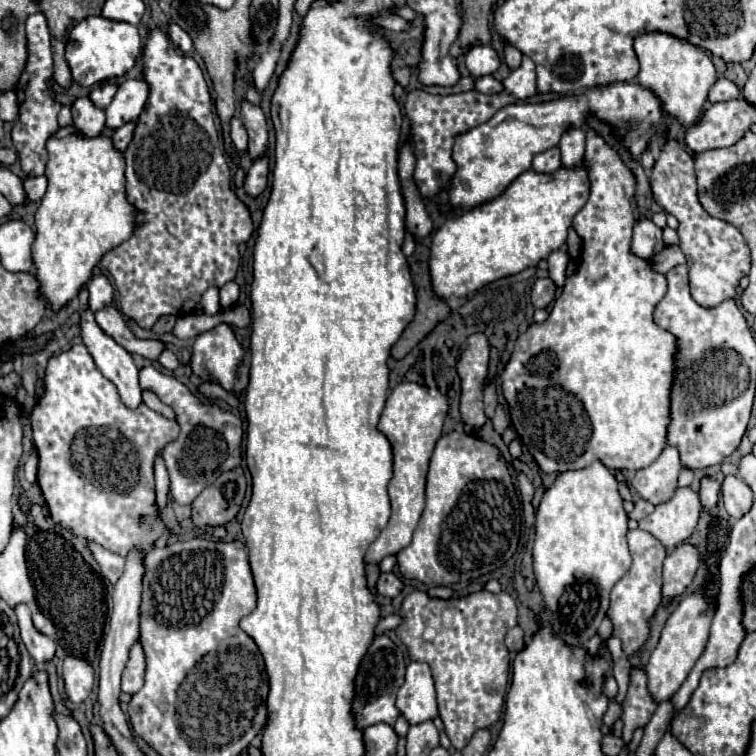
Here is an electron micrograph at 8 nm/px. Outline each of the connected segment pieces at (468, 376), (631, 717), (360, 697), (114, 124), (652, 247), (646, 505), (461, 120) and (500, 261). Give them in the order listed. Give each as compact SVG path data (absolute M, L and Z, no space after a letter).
M473 333L467 339L467 347L457 361L457 373L461 377L461 419L467 425L483 427L487 421L483 411L483 381L489 367L489 341L483 333Z
M635 667L629 673L629 691L625 701L621 703L621 721L623 721L623 737L629 741L637 727L645 727L657 709L655 697L647 689L647 673L643 667Z
M385 633L379 635L373 645L369 647L367 655L361 661L357 681L355 681L355 701L353 713L357 717L357 725L361 729L375 725L375 723L389 723L393 725L399 717L399 709L395 707L395 697L399 687L403 685L405 677L405 649L403 645L395 645Z
M125 79L111 105L105 109L107 111L107 127L117 129L127 121L135 121L139 113L143 111L143 105L147 103L149 97L149 83L141 79Z
M641 219L633 227L633 243L631 251L643 259L651 259L655 253L659 253L665 247L661 239L661 229L651 223L649 219Z
M637 499L637 501L635 501L635 509L629 513L629 517L641 521L641 519L647 517L649 513L653 513L653 509L655 509L655 505L649 503L647 499Z
M523 55L521 67L511 71L511 75L503 81L503 85L505 85L505 91L499 95L483 95L475 89L467 93L457 93L457 95L431 95L431 93L425 93L423 89L409 91L405 99L405 111L407 111L407 117L411 119L411 135L413 135L413 147L417 157L413 179L423 197L435 197L439 189L443 189L453 177L455 161L451 159L451 147L457 133L469 131L489 121L501 107L509 103L517 103L537 93L535 63L527 55Z
M581 163L575 167L559 167L555 173L537 173L533 169L519 175L499 197L489 203L483 203L471 211L465 211L457 217L447 219L445 225L435 233L431 243L431 279L435 285L435 293L439 297L449 299L451 295L465 295L469 291L477 291L483 285L497 281L501 277L509 277L521 273L527 267L535 267L541 259L547 259L549 253L561 249L567 241L567 229L575 213L589 199L589 169Z

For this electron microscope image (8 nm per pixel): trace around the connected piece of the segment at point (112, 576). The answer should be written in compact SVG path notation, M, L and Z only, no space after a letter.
M89 543L89 549L95 557L95 561L101 565L101 571L103 575L111 581L111 583L117 583L119 577L121 577L121 571L125 569L125 557L117 555L117 553L111 553L95 543Z

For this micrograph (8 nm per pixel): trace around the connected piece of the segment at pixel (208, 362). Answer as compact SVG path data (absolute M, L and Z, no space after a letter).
M221 323L201 335L193 343L191 371L211 383L219 383L225 391L233 389L237 369L245 363L247 351L237 341L233 329Z

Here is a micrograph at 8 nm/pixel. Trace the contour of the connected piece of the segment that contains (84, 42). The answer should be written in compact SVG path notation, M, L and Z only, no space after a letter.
M93 15L93 17L85 17L71 29L65 47L65 59L71 67L73 79L83 87L91 87L97 81L125 75L135 65L137 57L141 55L141 49L143 43L139 37L139 29L135 25L113 21L103 15Z

